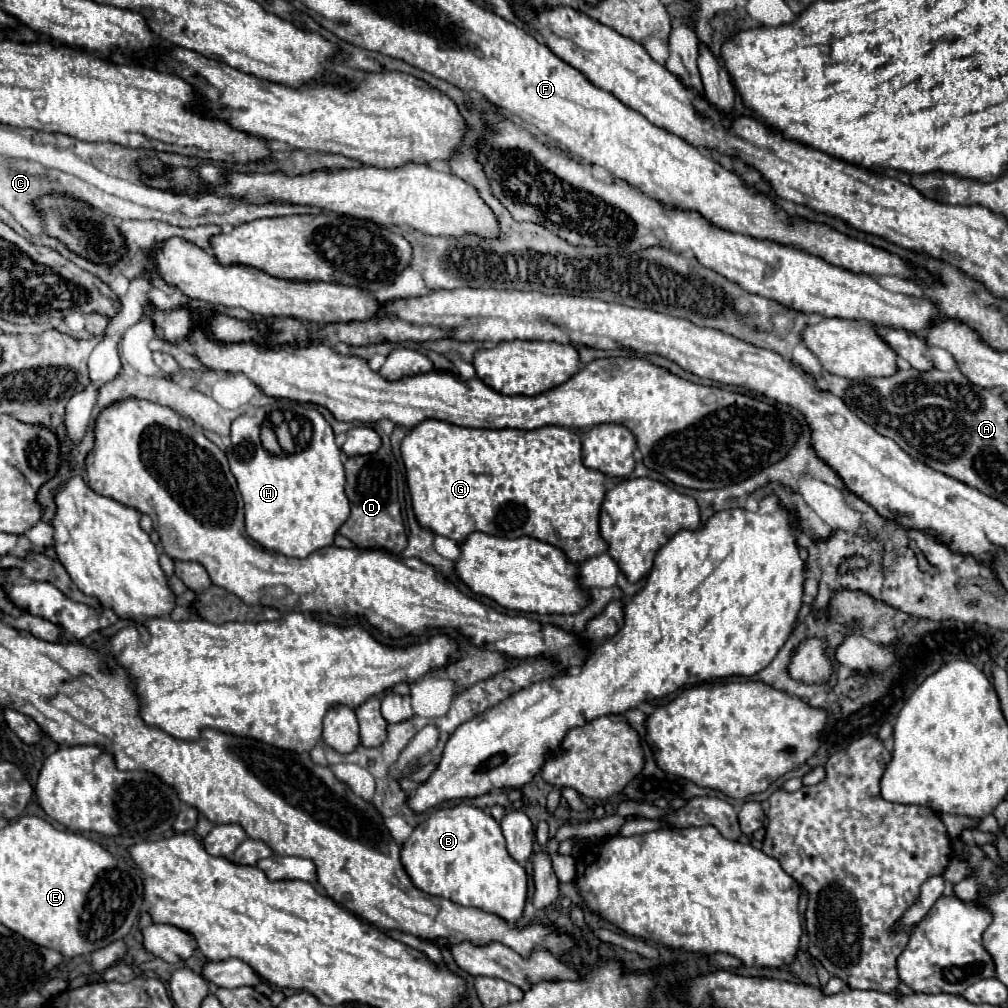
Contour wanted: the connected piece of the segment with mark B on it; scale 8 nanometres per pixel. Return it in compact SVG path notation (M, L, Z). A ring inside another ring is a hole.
M462 803L456 807L438 809L426 821L422 821L412 831L412 835L404 841L402 865L404 865L406 873L410 875L412 883L424 893L450 899L464 907L478 907L482 911L488 911L488 913L494 913L494 915L506 919L508 923L516 923L522 917L524 903L526 903L526 891L528 891L526 871L522 865L514 863L514 859L510 859L500 825L494 821L492 815L488 815L480 807Z

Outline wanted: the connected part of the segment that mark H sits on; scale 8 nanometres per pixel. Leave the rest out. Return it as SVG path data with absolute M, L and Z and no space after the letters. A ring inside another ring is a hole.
M282 399L274 405L260 407L254 417L240 415L232 423L230 437L232 445L226 449L226 457L244 499L248 537L264 549L298 559L332 545L334 535L350 515L350 505L344 493L342 451L334 443L330 423L316 409ZM274 409L278 417L292 419L290 431L296 453L270 455L260 445L260 425Z

